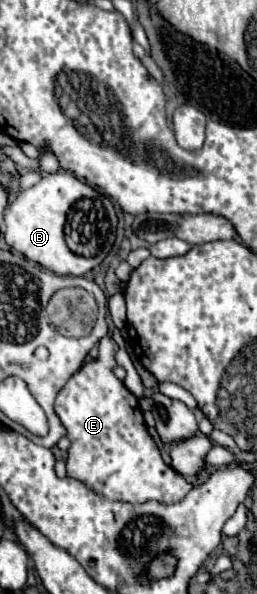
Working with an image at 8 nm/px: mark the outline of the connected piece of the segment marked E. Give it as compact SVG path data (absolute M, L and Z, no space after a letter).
M103 337L99 341L99 357L85 363L55 399L55 413L71 441L67 475L111 501L145 503L153 499L177 503L193 485L163 463L155 441L147 433L137 399L113 375L115 365L115 345L111 337Z

